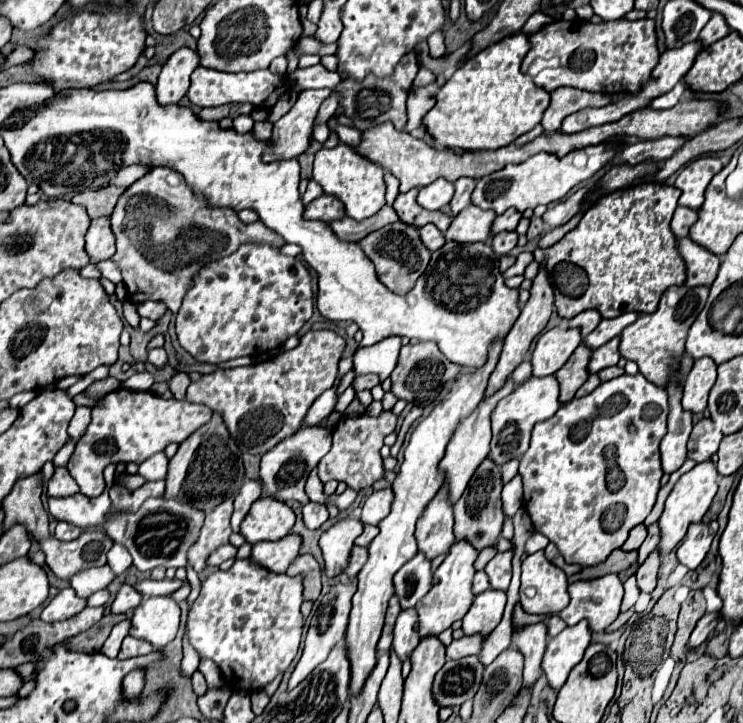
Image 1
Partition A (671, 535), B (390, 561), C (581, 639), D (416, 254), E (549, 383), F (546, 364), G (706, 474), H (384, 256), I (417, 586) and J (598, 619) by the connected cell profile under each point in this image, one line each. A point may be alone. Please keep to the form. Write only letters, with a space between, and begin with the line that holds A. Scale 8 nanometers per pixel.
A G
B
C
D H
E
F
I
J

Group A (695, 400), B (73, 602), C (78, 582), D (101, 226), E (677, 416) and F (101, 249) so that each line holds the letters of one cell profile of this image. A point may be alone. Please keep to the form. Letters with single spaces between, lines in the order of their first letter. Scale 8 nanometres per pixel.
A
B
C
D F
E

